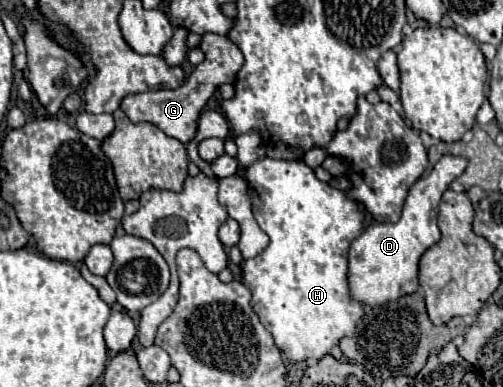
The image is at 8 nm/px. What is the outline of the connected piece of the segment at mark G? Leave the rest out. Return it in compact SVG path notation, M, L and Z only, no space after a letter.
M212 32L202 34L200 50L204 52L206 60L196 66L196 70L190 74L190 78L180 88L176 88L176 90L150 90L150 92L142 92L142 94L128 94L126 98L122 98L120 108L126 112L126 116L134 124L152 122L168 136L178 138L180 142L186 144L196 132L196 120L198 120L198 114L202 112L206 100L214 94L214 90L222 82L232 84L236 78L236 72L244 64L244 58L242 58L238 46L220 34L212 34Z

